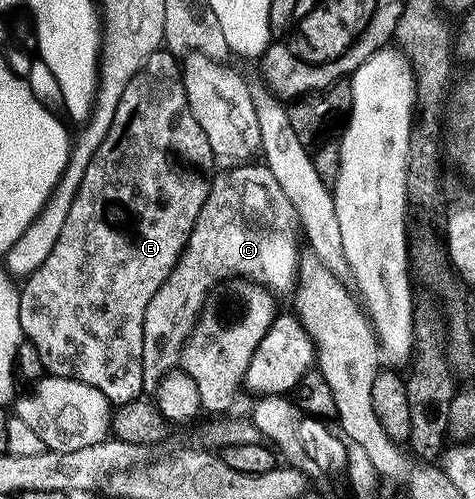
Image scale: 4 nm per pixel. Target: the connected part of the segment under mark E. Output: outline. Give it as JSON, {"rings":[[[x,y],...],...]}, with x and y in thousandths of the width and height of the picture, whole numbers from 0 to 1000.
{"rings":[[[337,98],[328,106],[320,106],[320,114],[312,114],[312,122],[303,122],[303,130],[286,146],[286,154],[278,154],[278,162],[269,162],[269,178],[261,178],[261,194],[253,194],[253,210],[244,210],[244,234],[236,234],[236,251],[227,259],[219,283],[211,283],[211,299],[202,299],[194,323],[185,323],[185,339],[177,339],[177,363],[168,363],[168,371],[160,379],[164,393],[149,403],[147,417],[135,423],[135,459],[126,459],[126,475],[118,475],[118,491],[109,499],[101,523],[93,523],[93,531],[84,531],[84,539],[76,539],[59,553],[48,565],[55,569],[44,569],[40,643],[48,673],[59,683],[63,677],[63,687],[72,693],[82,723],[88,725],[91,745],[137,760],[177,764],[177,772],[194,772],[202,780],[211,780],[211,788],[219,788],[219,796],[240,812],[276,806],[301,790],[297,675],[305,619],[373,531],[392,485],[398,481],[398,471],[406,463],[406,447],[440,387],[442,369],[436,353],[425,353],[404,329],[392,327],[400,303],[440,305],[438,275],[429,275],[413,234],[404,234],[400,224],[396,194],[383,168],[383,136],[377,120],[352,98]]]}

